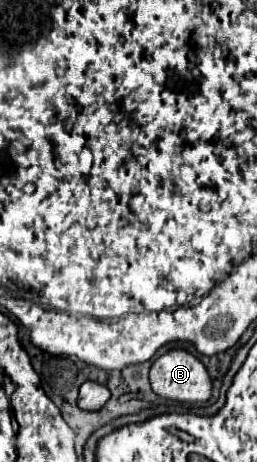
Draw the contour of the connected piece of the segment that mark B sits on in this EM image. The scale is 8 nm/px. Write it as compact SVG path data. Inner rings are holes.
M172 349L154 361L150 385L158 397L180 403L200 403L212 395L212 381L206 367L184 349Z

